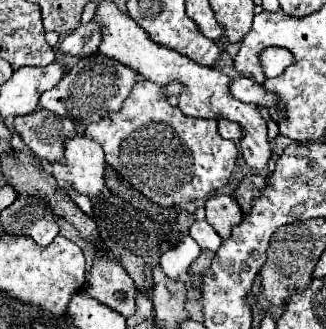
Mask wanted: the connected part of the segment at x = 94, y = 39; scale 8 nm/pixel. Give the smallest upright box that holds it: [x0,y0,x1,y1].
[60,21,102,57]

